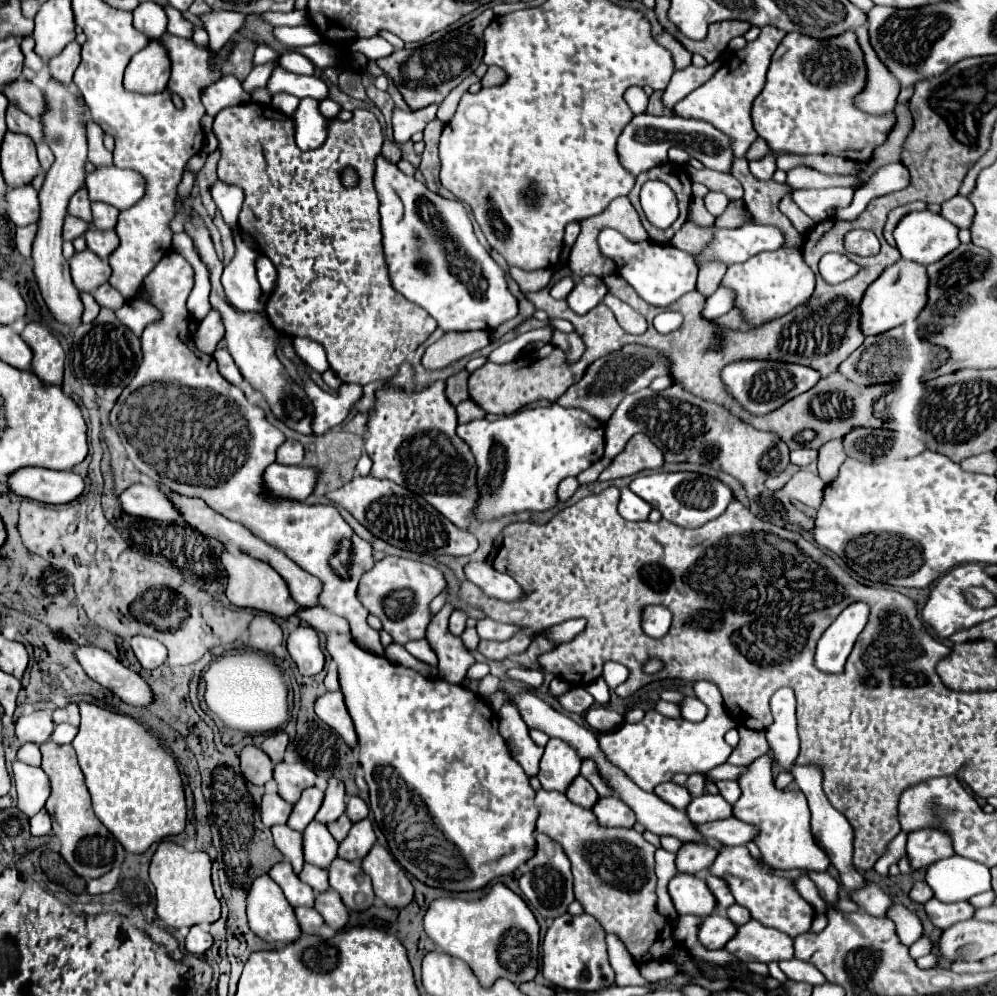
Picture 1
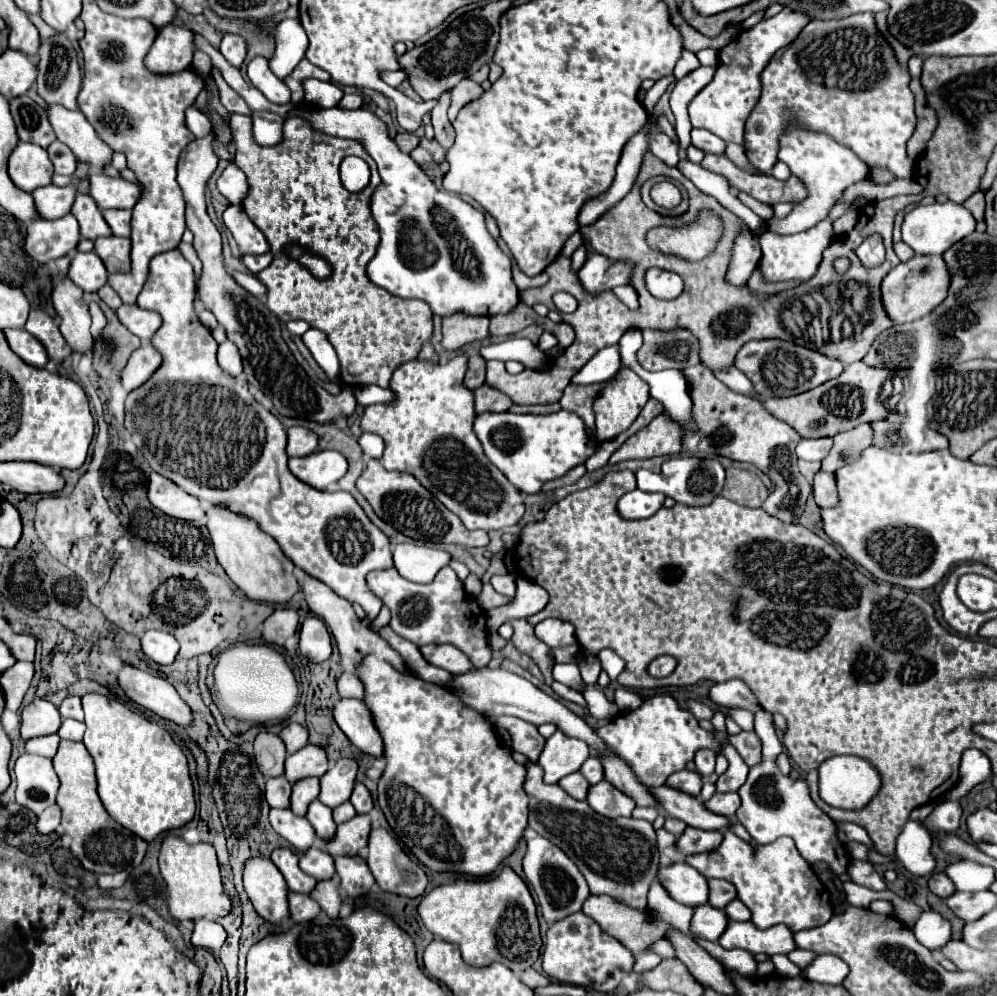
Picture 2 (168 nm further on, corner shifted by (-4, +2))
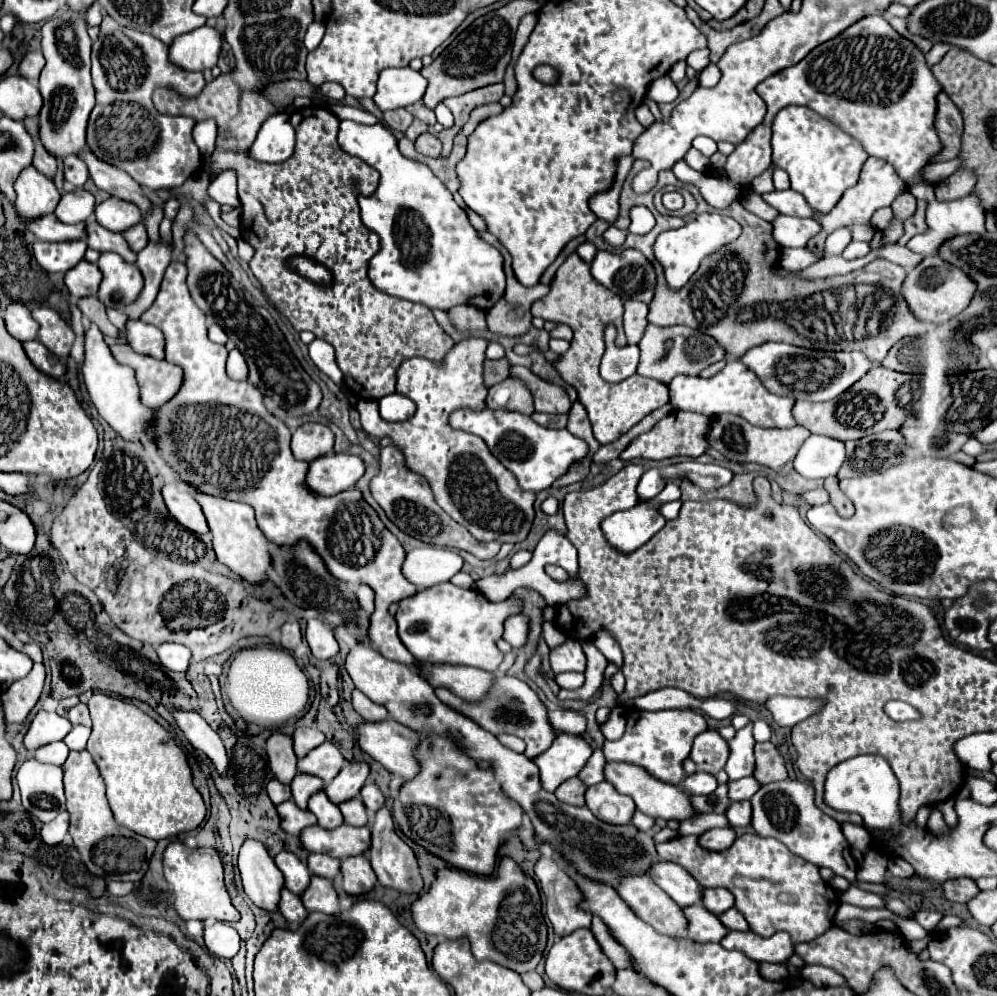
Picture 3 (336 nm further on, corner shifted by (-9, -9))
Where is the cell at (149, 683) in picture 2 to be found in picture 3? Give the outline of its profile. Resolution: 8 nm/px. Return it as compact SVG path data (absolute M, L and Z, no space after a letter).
M171 711L177 725L181 727L181 731L187 735L189 743L203 751L215 765L215 769L221 775L227 775L229 769L229 757L225 751L225 745L221 741L221 737L217 735L217 731L213 731L209 727L209 723L205 719L201 719L201 715L191 713L191 711Z

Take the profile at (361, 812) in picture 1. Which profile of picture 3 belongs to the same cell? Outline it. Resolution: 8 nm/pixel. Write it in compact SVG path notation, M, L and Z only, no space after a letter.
M367 783L361 789L361 799L367 805L367 811L373 815L377 809L381 809L385 805L385 795L381 793L381 789L375 783Z

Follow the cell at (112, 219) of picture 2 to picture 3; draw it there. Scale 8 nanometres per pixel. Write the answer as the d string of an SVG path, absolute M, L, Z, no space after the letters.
M139 223L139 225L131 227L131 229L127 229L127 231L123 233L123 237L127 239L129 247L131 247L135 253L139 253L139 251L149 243L147 231L145 231L145 225L143 225L143 223Z

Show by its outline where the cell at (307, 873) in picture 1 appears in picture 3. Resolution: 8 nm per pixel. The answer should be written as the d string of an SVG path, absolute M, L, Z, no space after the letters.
M311 853L309 855L309 867L313 869L315 875L327 877L327 879L335 879L339 875L341 869L341 861L335 857L327 857L327 855L319 855L319 853Z

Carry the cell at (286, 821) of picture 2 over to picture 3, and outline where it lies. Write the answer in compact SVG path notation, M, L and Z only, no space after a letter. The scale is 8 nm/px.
M293 799L279 803L279 805L277 805L277 813L279 813L279 817L281 817L281 827L283 827L287 833L295 835L295 837L299 837L299 833L301 833L305 827L317 823L315 815L313 815L311 811L307 811L307 809L299 809Z

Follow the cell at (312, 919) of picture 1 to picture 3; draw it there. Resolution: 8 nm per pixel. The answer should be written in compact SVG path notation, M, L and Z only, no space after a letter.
M289 889L281 891L279 899L279 913L289 921L289 923L301 923L307 917L307 909L303 907L299 895L293 895Z

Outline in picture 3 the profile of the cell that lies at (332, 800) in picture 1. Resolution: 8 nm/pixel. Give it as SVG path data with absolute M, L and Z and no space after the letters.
M351 761L341 769L341 773L329 785L325 785L327 795L331 795L331 801L335 803L359 797L359 791L365 785L367 777L369 777L369 765L363 761Z

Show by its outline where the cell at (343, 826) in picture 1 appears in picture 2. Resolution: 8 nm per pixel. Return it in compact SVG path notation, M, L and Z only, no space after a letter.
M344 802L342 806L334 808L334 822L336 822L336 824L348 822L348 820L352 820L354 816L356 816L356 810L354 810L354 806L352 806L350 802Z

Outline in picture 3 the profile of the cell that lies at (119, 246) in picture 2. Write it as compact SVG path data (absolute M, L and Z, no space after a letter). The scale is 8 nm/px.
M101 253L97 265L103 273L103 281L99 285L97 299L105 307L125 309L139 297L143 289L143 277L137 265L127 265L115 253Z

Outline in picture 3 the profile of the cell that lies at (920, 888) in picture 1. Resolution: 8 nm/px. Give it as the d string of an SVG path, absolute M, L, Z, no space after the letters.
M959 877L959 879L945 881L941 887L943 887L945 897L949 901L957 901L957 903L967 903L979 893L979 887L977 887L975 879L969 879L969 877Z

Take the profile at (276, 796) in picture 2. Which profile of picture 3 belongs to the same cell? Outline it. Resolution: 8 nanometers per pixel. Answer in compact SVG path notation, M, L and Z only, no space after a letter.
M271 779L267 783L267 793L269 793L269 797L271 797L271 801L275 805L279 805L281 801L291 799L291 787L289 785L283 785L279 779Z

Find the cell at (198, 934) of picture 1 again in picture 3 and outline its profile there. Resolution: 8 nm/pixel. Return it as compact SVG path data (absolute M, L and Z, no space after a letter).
M215 921L205 927L205 945L207 949L223 959L231 959L239 951L239 933L223 921Z

